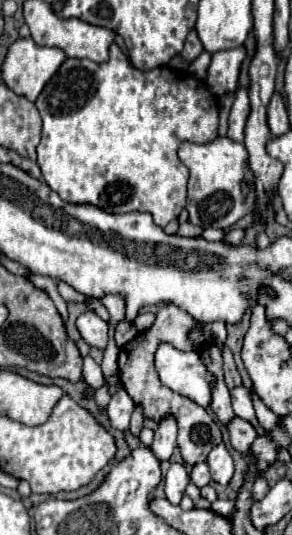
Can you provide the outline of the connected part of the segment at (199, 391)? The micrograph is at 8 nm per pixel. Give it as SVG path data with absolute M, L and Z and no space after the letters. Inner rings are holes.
M162 344L156 352L156 372L160 382L172 392L190 398L202 408L210 406L214 374L208 372L198 352L180 352L174 346Z

